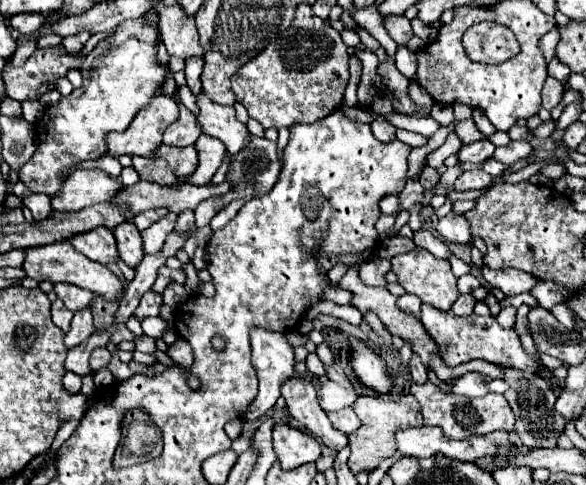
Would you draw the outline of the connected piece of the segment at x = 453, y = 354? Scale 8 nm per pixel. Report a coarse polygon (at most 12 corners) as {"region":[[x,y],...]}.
{"region":[[421,305],[421,323],[449,367],[483,359],[543,373],[495,317]]}

